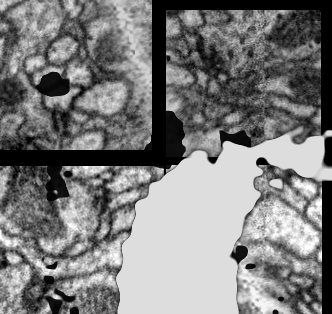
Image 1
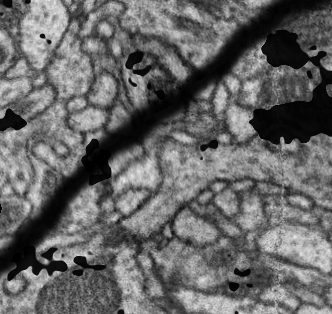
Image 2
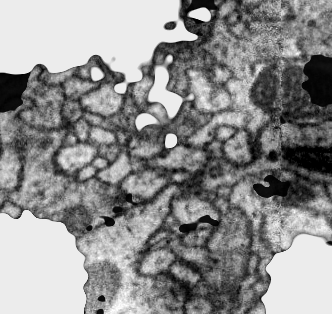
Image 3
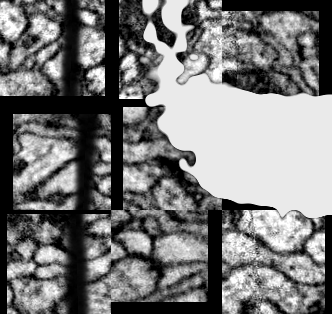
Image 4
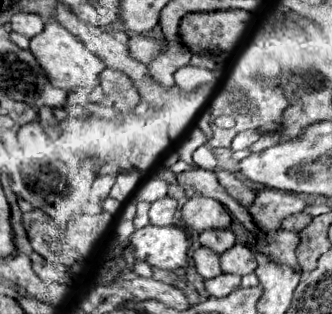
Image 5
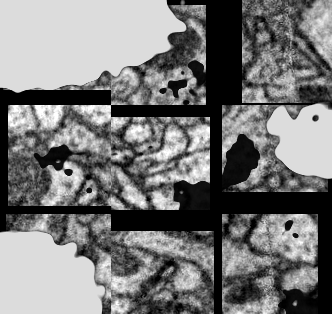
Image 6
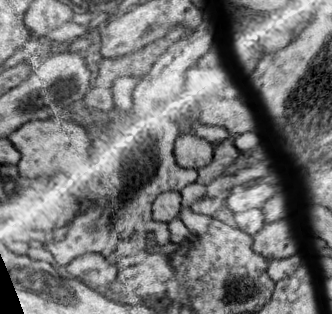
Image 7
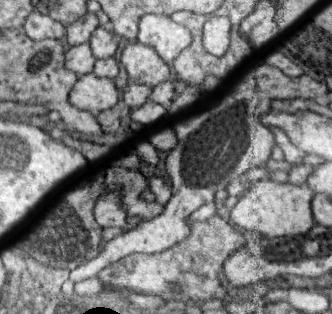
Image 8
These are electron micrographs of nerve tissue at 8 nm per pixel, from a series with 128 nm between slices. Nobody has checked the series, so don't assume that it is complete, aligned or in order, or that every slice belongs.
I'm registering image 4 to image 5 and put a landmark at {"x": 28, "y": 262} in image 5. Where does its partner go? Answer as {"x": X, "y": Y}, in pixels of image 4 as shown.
{"x": 252, "y": 20}

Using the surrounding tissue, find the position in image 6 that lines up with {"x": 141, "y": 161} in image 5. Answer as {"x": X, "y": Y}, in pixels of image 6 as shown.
{"x": 198, "y": 161}

